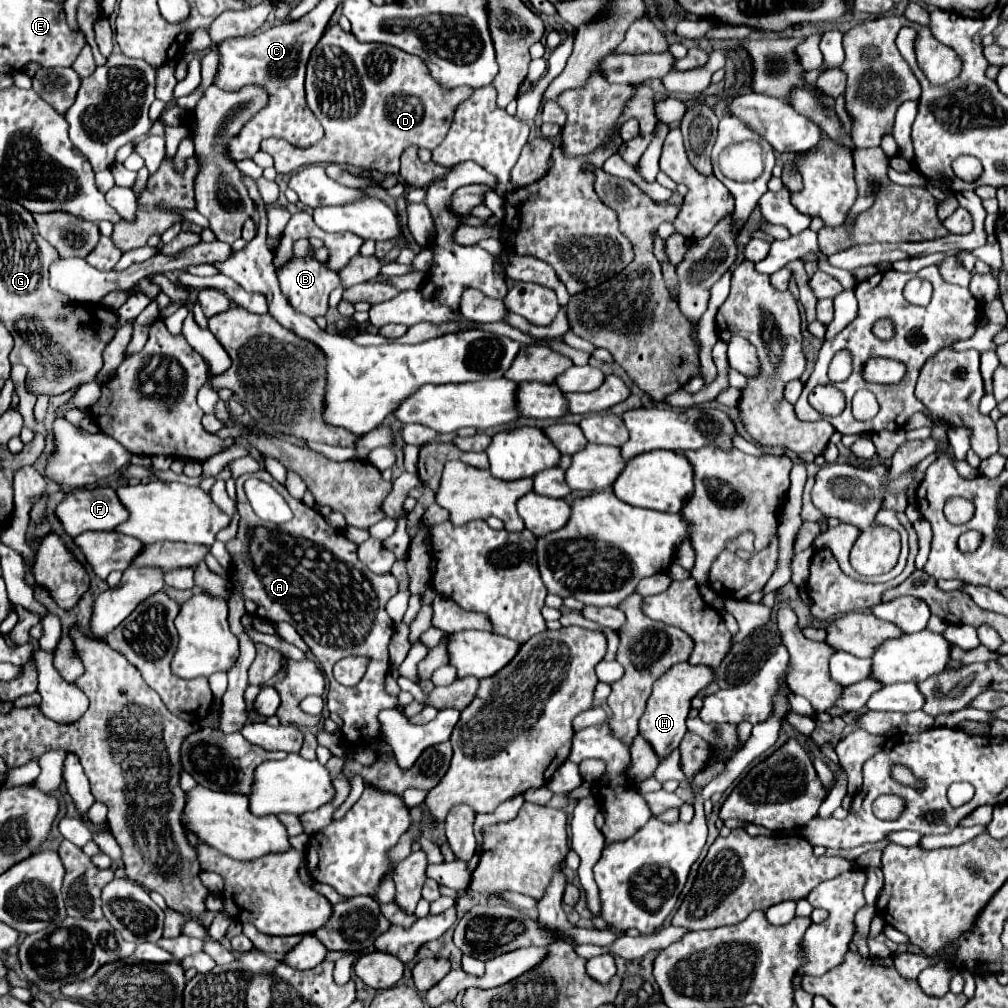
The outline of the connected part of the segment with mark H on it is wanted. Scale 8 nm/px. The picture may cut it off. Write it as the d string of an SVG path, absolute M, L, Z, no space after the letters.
M680 662L672 666L664 676L656 680L656 686L652 690L652 696L648 700L646 712L640 718L640 734L648 742L652 742L652 748L656 748L656 754L660 754L660 760L664 760L674 748L680 746L684 734L686 734L686 718L690 712L692 698L706 688L714 680L714 670L708 666L694 666L690 662Z

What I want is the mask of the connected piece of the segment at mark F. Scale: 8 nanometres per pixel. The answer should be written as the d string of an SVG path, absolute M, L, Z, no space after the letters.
M94 486L68 494L58 504L56 516L64 530L76 538L86 530L114 530L130 514L110 486Z

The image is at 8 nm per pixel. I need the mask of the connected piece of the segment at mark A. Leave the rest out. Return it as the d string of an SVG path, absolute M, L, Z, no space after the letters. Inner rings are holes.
M266 470L242 474L236 478L240 528L238 536L228 542L228 552L236 556L246 612L268 622L288 622L310 646L318 664L328 678L328 710L344 722L342 734L348 746L370 744L380 736L376 714L384 708L402 710L396 696L384 692L384 678L390 670L388 642L392 636L392 620L386 614L386 602L398 592L398 580L392 574L374 574L358 560L358 548L342 530L332 528L318 510L292 498ZM256 476L272 484L288 502L294 518L280 526L268 526L260 520L244 494L246 478ZM346 656L372 658L358 686L348 688L334 680L332 666Z

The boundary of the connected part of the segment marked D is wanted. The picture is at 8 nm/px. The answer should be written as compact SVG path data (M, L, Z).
M332 26L324 32L306 66L306 102L314 116L322 122L326 134L320 142L310 148L294 148L284 140L268 138L262 142L260 150L268 152L274 158L274 168L280 174L296 172L302 166L310 164L342 164L360 168L366 172L380 172L380 174L396 174L400 168L400 154L406 146L416 144L420 148L434 150L448 134L448 126L454 118L456 108L472 96L470 86L444 90L438 82L424 70L420 58L412 54L404 54L388 44L364 44L358 42L350 32L344 32L340 26Z

